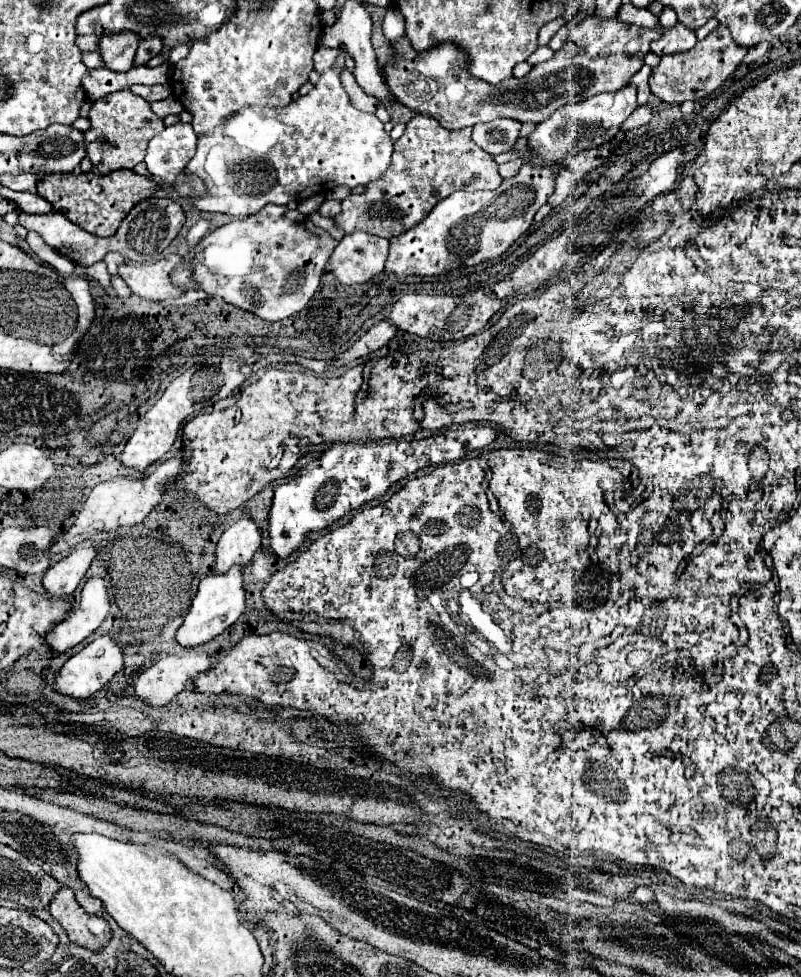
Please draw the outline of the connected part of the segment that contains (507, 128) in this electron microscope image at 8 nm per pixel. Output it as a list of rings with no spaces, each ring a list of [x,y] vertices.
[[[498,118],[494,122],[476,124],[472,140],[484,148],[488,154],[496,156],[514,148],[522,124],[510,118]]]

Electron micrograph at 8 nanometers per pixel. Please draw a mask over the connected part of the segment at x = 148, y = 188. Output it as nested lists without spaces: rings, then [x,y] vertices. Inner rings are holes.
[[[116,170],[106,176],[94,172],[46,174],[38,182],[38,196],[50,202],[56,212],[62,212],[74,224],[80,224],[80,228],[96,236],[112,236],[134,204],[156,196],[160,190],[162,186],[156,180],[144,178],[132,170]]]

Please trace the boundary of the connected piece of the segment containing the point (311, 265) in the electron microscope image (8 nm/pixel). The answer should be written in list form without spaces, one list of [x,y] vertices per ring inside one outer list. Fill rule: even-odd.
[[[268,204],[258,214],[226,222],[202,238],[194,252],[192,276],[206,294],[220,296],[262,320],[280,322],[310,302],[336,244],[338,240],[316,228],[306,214]]]

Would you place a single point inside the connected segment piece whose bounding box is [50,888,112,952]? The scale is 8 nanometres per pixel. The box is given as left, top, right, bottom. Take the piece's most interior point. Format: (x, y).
(92, 932)

